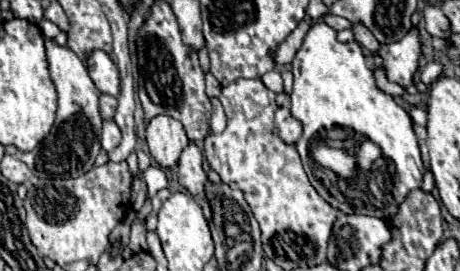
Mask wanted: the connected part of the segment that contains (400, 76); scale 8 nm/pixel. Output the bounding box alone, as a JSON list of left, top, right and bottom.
[377,27,421,87]

